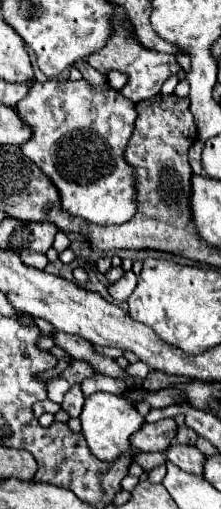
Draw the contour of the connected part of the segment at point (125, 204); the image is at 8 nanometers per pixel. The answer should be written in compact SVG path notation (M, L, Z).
M46 80L46 82L36 82L30 94L22 98L22 104L18 102L16 108L20 118L34 132L32 138L26 144L22 144L22 152L30 160L34 160L46 176L52 178L52 182L60 190L60 200L64 210L98 226L122 224L134 216L136 212L134 168L126 164L124 148L134 130L136 110L128 98L122 98L122 94L110 88L108 84L90 86L86 80L80 82Z

